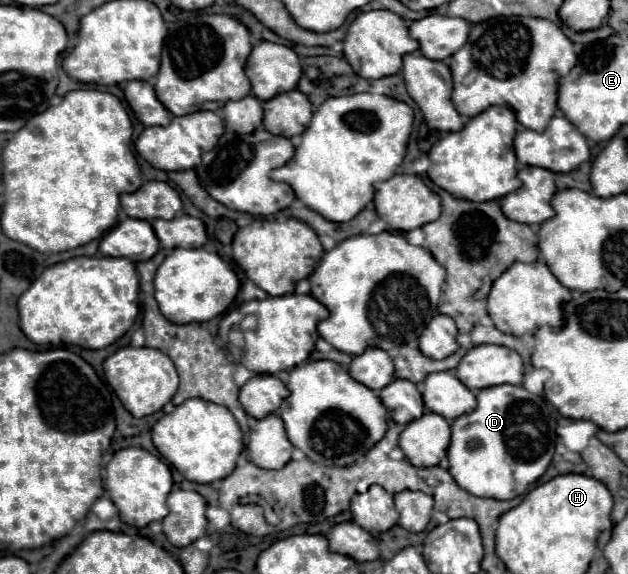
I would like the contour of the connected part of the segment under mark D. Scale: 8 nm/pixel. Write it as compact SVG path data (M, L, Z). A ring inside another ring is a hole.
M522 385L486 387L476 399L478 407L452 423L448 471L462 489L476 497L514 499L534 485L550 465L556 445L556 427L542 411L542 401Z

